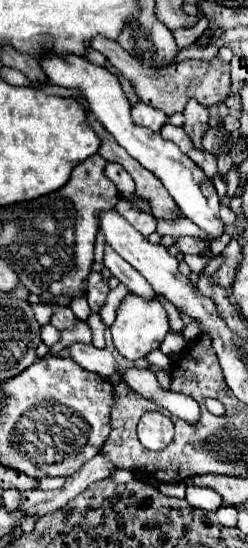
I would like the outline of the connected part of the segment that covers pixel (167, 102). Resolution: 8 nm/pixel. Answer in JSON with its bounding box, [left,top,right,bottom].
[91,35,231,117]

